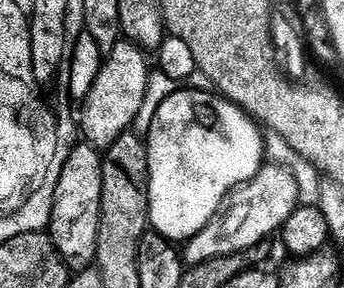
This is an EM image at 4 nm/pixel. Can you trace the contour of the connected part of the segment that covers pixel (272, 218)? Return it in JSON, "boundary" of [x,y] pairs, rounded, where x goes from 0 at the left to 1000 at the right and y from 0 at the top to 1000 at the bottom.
{"boundary":[[[820,563],[765,566],[735,622],[683,656],[666,684],[657,733],[663,729],[672,778],[663,799],[674,813],[701,813],[715,833],[712,851],[735,858],[782,830],[785,813],[799,816],[869,708],[869,653],[846,587]]]}

